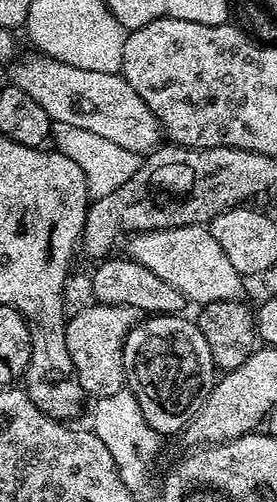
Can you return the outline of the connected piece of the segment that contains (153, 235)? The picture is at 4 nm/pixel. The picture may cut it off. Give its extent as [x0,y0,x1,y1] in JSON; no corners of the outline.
[125,226,243,306]

